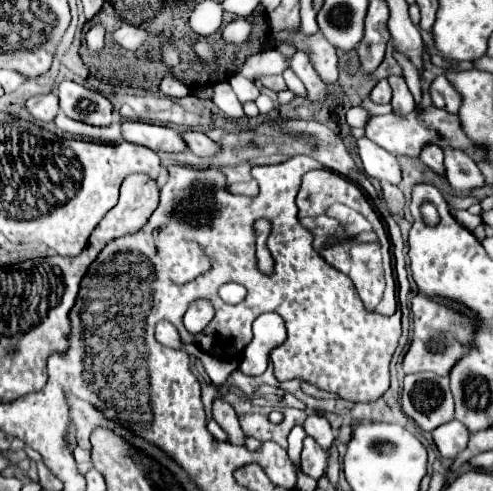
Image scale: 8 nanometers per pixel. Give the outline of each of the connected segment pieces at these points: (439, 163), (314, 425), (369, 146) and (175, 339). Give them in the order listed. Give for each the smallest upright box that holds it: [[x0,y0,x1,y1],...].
[[421,143,445,173],[303,415,335,449],[357,137,401,185],[155,321,181,347]]

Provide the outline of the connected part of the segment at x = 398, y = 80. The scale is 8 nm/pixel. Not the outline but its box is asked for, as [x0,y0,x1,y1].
[387,75,415,117]

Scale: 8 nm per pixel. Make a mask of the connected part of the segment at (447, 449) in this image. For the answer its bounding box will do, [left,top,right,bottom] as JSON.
[433,419,471,459]

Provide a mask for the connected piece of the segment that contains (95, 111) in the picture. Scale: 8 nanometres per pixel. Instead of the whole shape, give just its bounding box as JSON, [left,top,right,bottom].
[57,81,111,127]

